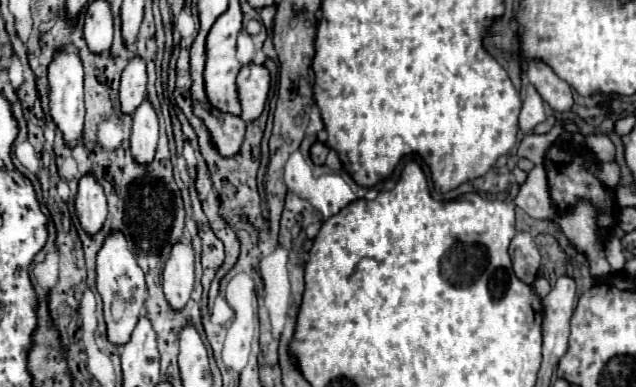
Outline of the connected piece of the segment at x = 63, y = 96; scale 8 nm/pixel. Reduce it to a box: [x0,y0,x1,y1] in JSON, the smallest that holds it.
[49,47,85,145]

